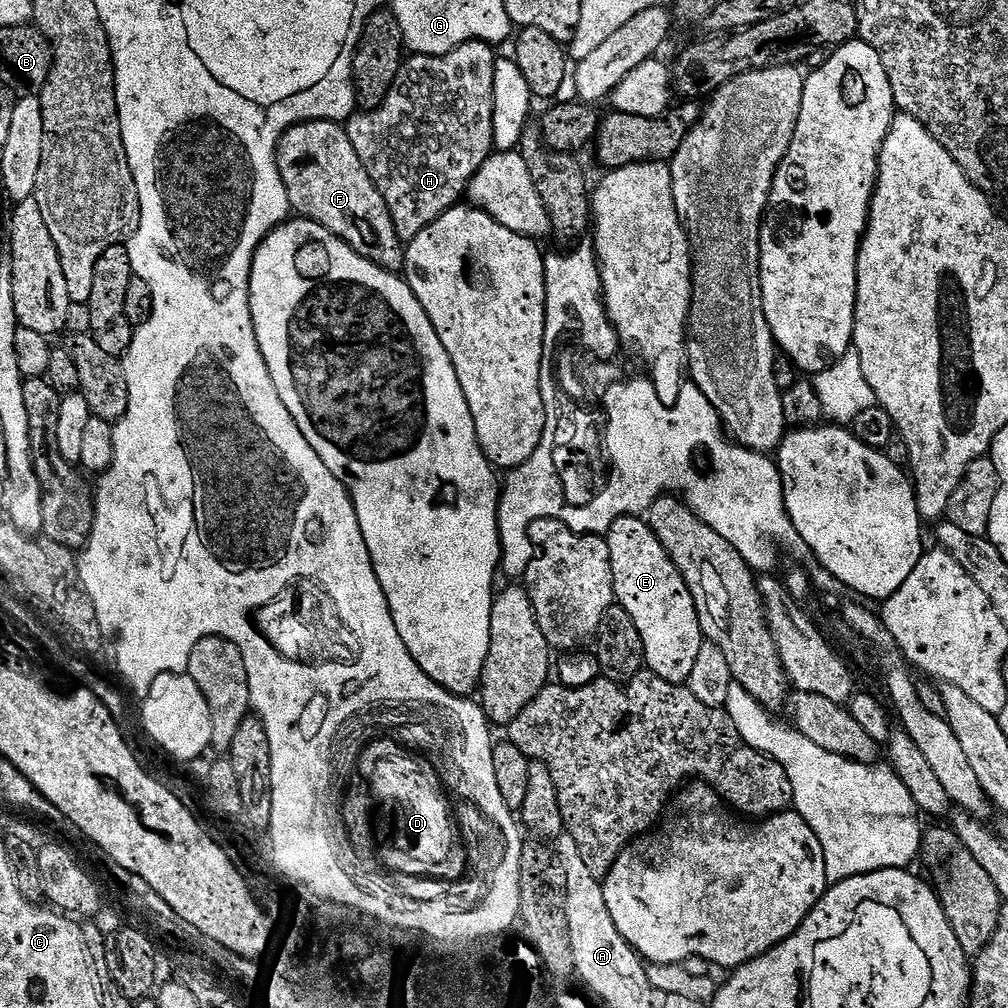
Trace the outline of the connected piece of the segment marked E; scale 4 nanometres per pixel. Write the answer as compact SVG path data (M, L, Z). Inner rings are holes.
M623 516L610 526L606 534L610 550L610 570L615 603L634 618L638 634L642 634L644 663L647 671L671 684L687 685L694 671L698 650L706 643L700 628L694 598L670 554L652 533L647 519Z

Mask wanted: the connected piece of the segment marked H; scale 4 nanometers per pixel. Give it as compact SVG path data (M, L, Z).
M471 40L462 46L458 46L453 52L445 56L409 55L401 64L398 78L390 86L384 101L371 111L357 111L347 121L346 127L350 142L354 142L354 150L358 150L358 158L362 158L362 166L366 170L366 174L370 174L374 186L378 186L378 190L382 194L382 198L390 212L394 230L401 242L407 242L414 239L418 234L422 234L422 230L426 230L426 226L434 223L443 212L461 203L465 199L468 183L474 178L477 170L486 163L488 157L493 155L494 66L498 56L497 53L492 52L495 52L493 45L485 44L482 40Z

